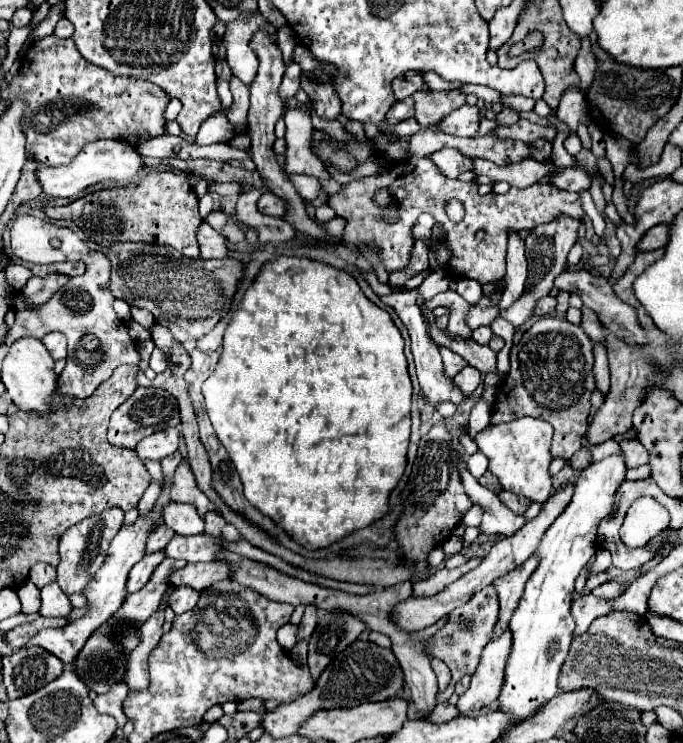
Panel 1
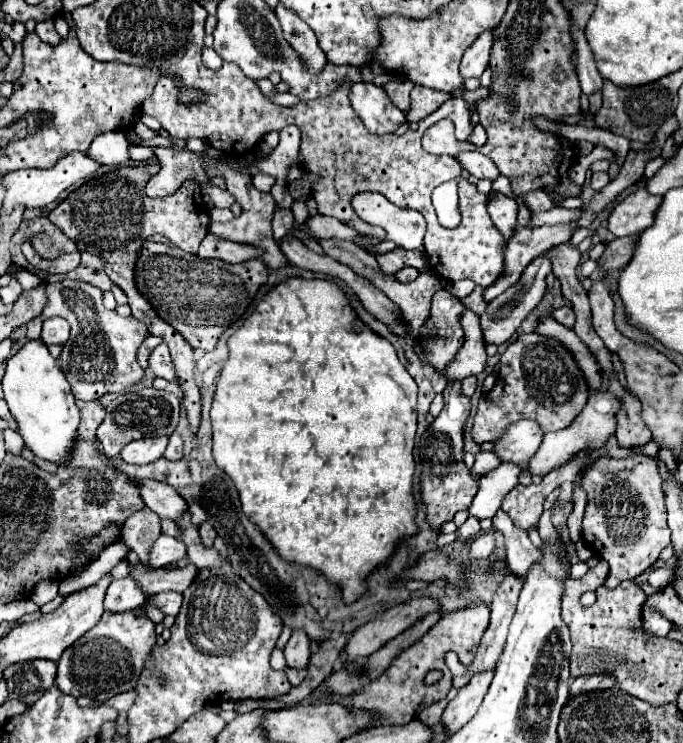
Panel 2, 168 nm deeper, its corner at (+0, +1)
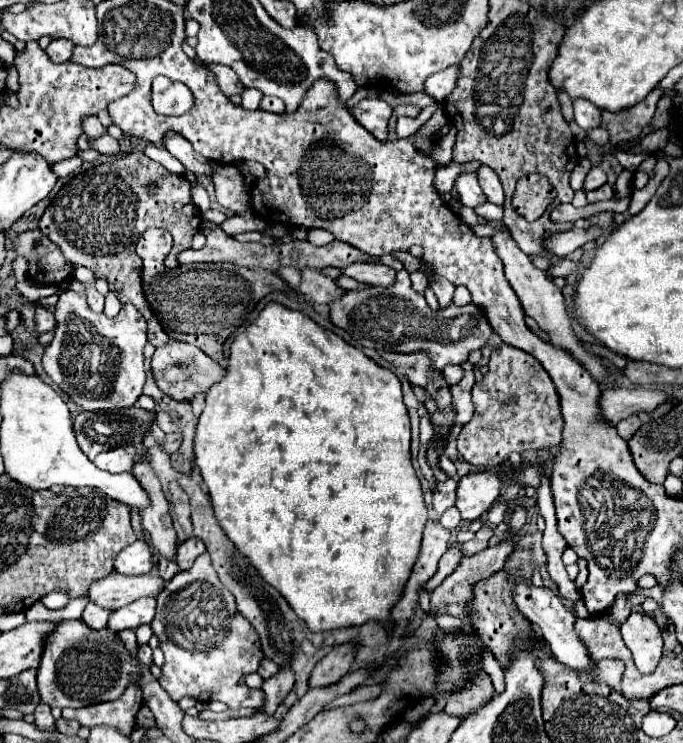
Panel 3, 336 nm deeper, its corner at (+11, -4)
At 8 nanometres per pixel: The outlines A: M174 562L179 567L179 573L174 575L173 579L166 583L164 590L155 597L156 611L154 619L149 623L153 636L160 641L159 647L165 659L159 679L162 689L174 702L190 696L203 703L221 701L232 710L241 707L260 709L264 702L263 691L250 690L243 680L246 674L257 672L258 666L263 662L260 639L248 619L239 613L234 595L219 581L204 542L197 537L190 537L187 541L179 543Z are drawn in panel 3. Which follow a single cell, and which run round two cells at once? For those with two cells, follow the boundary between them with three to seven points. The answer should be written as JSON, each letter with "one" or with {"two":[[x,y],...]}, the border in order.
{"A":{"two":[[205,552],[200,554],[190,567],[179,572]]}}

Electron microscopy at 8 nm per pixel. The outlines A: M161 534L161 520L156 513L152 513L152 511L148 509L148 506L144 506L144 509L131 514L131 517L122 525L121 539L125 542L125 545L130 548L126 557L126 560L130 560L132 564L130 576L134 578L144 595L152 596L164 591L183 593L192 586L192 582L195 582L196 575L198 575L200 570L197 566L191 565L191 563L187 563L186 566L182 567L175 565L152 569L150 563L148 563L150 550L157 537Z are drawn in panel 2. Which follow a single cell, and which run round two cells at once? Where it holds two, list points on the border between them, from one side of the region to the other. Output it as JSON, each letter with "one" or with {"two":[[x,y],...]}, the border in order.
{"A":{"two":[[130,549],[134,551],[142,565],[151,569]]}}

